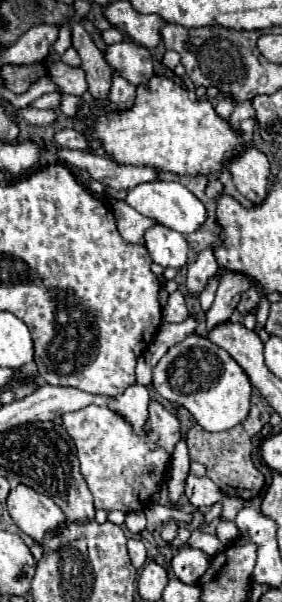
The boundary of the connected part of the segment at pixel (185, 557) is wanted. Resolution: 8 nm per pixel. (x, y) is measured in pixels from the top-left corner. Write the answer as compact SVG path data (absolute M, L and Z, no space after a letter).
M190 546L180 548L172 558L174 576L184 584L198 584L198 578L202 578L208 566L210 566L210 556Z

